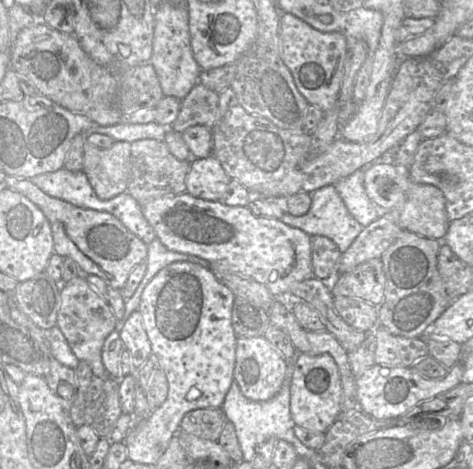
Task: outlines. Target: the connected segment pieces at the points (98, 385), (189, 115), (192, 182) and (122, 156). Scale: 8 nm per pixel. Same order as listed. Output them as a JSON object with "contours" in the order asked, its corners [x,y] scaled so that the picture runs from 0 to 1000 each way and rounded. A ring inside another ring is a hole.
{"contours":[[[[171,768],[159,787],[163,836],[146,870],[146,887],[159,908],[188,906],[214,934],[230,934],[247,896],[260,881],[252,844],[252,812],[218,806],[197,793],[195,778]]],[[[421,175],[383,213],[376,247],[362,264],[362,273],[374,281],[419,267],[448,273],[463,252],[463,198]]],[[[452,333],[406,339],[393,377],[393,409],[431,426],[469,429],[488,384]]],[[[247,301],[230,316],[209,318],[180,303],[173,362],[211,424],[266,409],[277,382],[277,305]]]]}

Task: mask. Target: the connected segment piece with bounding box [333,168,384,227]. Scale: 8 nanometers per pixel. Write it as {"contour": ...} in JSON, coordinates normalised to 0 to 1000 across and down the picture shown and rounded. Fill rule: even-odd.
{"contour":[[[774,358],[753,362],[738,375],[708,388],[710,401],[738,454],[767,482],[774,484],[797,465],[812,448],[799,441],[776,416],[770,399],[770,369]]]}

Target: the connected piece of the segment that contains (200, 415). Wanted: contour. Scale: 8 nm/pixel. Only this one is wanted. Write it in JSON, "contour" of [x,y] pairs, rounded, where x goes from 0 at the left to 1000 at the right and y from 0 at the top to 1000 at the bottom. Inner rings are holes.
{"contour":[[[467,868],[414,872],[387,889],[381,921],[455,940],[463,934],[478,902],[480,893]]]}

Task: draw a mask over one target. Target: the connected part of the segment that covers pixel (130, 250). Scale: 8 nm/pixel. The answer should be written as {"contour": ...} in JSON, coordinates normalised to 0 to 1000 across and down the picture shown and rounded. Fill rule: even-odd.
{"contour":[[[15,373],[2,399],[55,418],[82,441],[108,480],[114,539],[133,550],[154,552],[180,586],[203,586],[228,610],[256,616],[283,569],[309,554],[313,520],[277,497],[241,458],[171,443],[106,418],[78,399],[66,382]]]}

